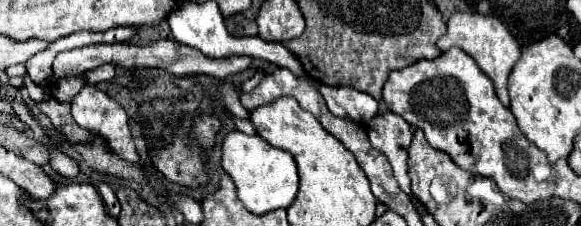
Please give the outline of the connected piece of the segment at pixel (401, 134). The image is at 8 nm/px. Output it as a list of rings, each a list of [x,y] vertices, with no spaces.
[[[379,114],[369,124],[369,142],[373,144],[373,148],[387,156],[399,188],[409,196],[413,196],[411,178],[407,174],[407,148],[411,140],[411,126],[399,114]]]

